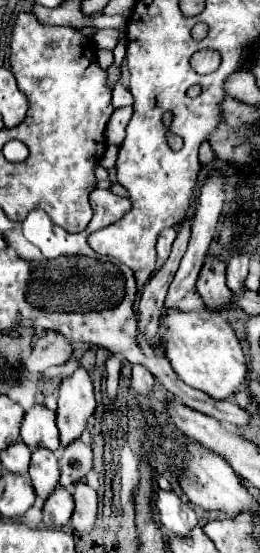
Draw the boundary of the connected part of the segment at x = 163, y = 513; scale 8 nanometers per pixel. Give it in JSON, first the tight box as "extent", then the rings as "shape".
{"extent":[154,489,198,537],"shape":[[[160,489],[156,493],[154,505],[158,511],[160,525],[178,537],[186,537],[198,525],[196,513],[174,491]]]}

